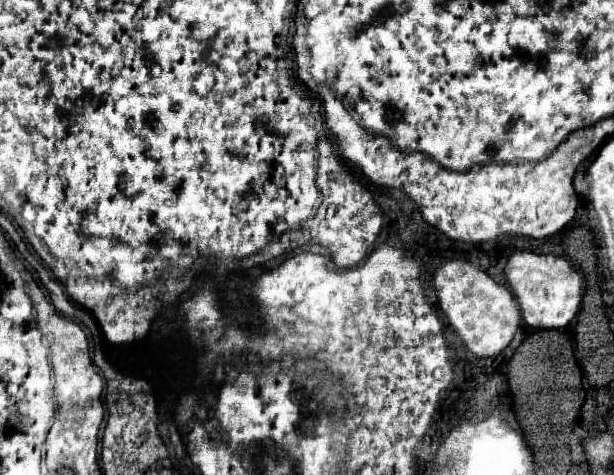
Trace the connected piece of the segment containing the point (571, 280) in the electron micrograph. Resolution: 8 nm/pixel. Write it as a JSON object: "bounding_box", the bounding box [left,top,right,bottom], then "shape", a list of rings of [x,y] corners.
{"bounding_box":[505,250,585,328],"shape":[[[527,250],[513,252],[505,264],[505,278],[521,308],[525,324],[531,328],[565,328],[581,308],[585,292],[583,278],[563,256]]]}

